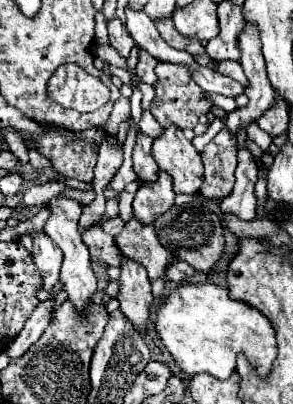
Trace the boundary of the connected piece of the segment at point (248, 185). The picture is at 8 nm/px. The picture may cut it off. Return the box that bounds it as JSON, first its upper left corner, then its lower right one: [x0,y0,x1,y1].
[219,147,257,221]

